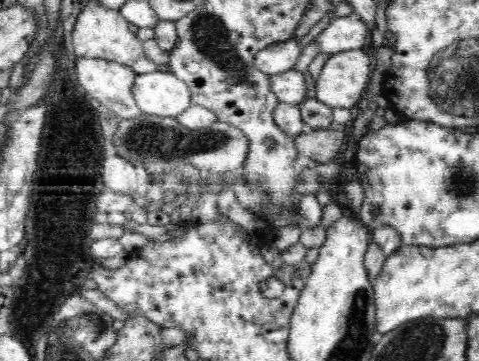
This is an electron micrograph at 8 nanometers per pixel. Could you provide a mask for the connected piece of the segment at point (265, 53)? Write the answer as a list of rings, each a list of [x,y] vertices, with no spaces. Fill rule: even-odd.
[[[297,38],[284,40],[276,45],[263,48],[255,54],[254,65],[268,76],[292,70],[301,54]]]

